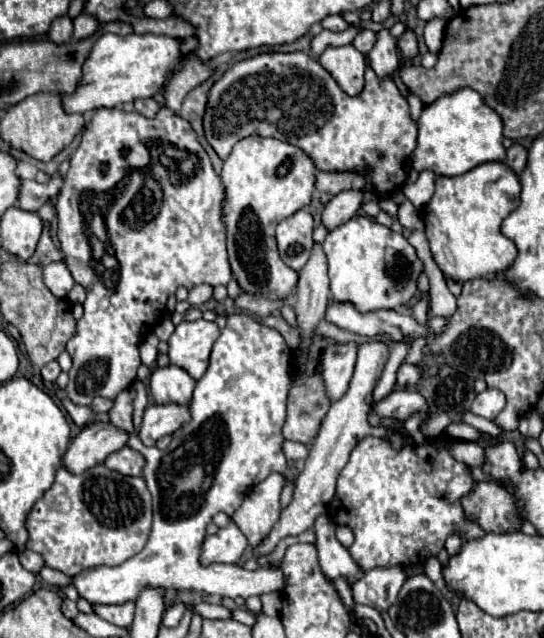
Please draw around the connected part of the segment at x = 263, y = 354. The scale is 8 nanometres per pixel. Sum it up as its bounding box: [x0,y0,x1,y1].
[75,312,293,604]

